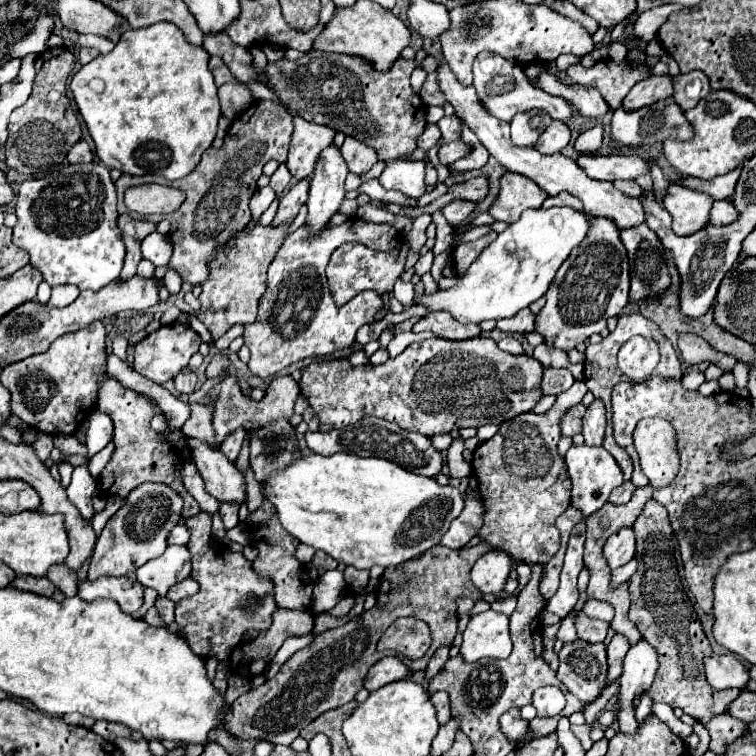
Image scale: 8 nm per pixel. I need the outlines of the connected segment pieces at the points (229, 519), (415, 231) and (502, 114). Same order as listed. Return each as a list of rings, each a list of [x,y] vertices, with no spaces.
[[[219,503],[219,513],[221,513],[225,529],[231,529],[231,527],[235,527],[239,523],[237,511],[239,511],[237,503]]]
[[[419,215],[411,227],[411,231],[405,235],[405,239],[409,241],[409,247],[413,253],[419,253],[421,247],[425,245],[427,237],[425,237],[425,229],[431,223],[431,215]]]
[[[481,53],[475,63],[477,63],[477,85],[475,85],[477,97],[481,99],[481,105],[491,115],[495,115],[497,119],[511,121],[513,115],[521,113],[521,111],[535,109],[535,107],[547,111],[553,119],[559,119],[559,121],[567,121],[571,117],[571,107],[569,107],[569,103],[565,99],[553,97],[553,95],[537,89],[527,79],[523,69],[519,65],[515,65],[513,61],[507,61],[501,55],[495,55],[495,53]]]

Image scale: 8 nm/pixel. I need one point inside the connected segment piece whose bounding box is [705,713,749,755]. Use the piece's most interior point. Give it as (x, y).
(724, 729)

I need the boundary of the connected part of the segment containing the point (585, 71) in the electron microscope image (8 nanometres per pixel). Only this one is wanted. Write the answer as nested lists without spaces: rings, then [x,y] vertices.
[[[611,57],[597,61],[593,67],[583,67],[581,63],[575,63],[565,73],[571,79],[571,83],[597,87],[611,109],[621,107],[625,95],[637,81],[653,75],[651,69],[641,71],[629,61],[615,63]]]

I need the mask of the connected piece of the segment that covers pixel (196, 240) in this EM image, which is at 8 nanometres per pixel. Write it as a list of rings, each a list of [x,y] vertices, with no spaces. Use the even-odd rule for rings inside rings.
[[[255,101],[243,115],[239,115],[231,129],[227,131],[223,145],[219,149],[207,149],[199,161],[199,165],[193,169],[183,179],[169,181],[159,175],[143,175],[143,177],[133,177],[133,175],[121,175],[115,183],[117,189],[117,211],[119,213],[129,213],[131,217],[139,217],[151,223],[159,223],[163,219],[169,219],[171,231],[169,239],[173,245],[173,255],[165,267],[155,269],[155,277],[161,279],[167,269],[175,269],[183,281],[191,285],[203,285],[205,277],[209,277],[209,259],[215,255],[213,247],[217,243],[227,243],[229,235],[233,231],[243,231],[245,225],[251,219],[249,211],[249,199],[257,189],[257,179],[263,173],[263,165],[269,159],[285,161],[285,155],[289,151],[289,139],[293,133],[293,121],[285,113],[285,109],[279,103],[273,101]],[[143,183],[159,183],[167,187],[177,187],[185,191],[187,199],[185,203],[173,213],[173,215],[135,215],[127,211],[123,205],[123,193],[125,189],[133,185],[143,185]]]

